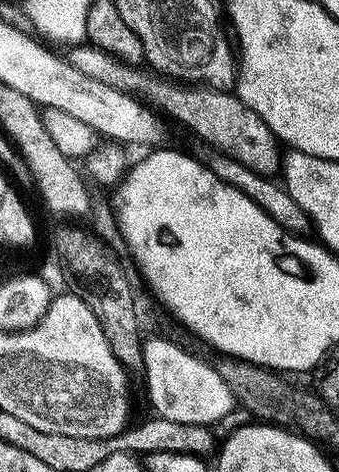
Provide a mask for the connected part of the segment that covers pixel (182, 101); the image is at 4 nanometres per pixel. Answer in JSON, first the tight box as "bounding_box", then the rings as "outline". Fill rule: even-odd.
{"bounding_box":[67,45,282,177],"outline":[[[78,45],[72,48],[68,52],[67,60],[70,66],[83,73],[83,77],[91,77],[91,81],[134,96],[148,104],[154,112],[177,119],[193,134],[198,135],[207,146],[214,147],[222,156],[243,164],[256,175],[277,177],[282,174],[282,144],[263,121],[263,117],[259,117],[259,113],[252,111],[241,100],[240,94],[230,93],[228,90],[215,91],[211,87],[200,85],[182,85],[178,80],[167,79],[164,75],[156,73],[144,75],[140,71],[140,66],[121,63],[106,51],[92,45]]]}

